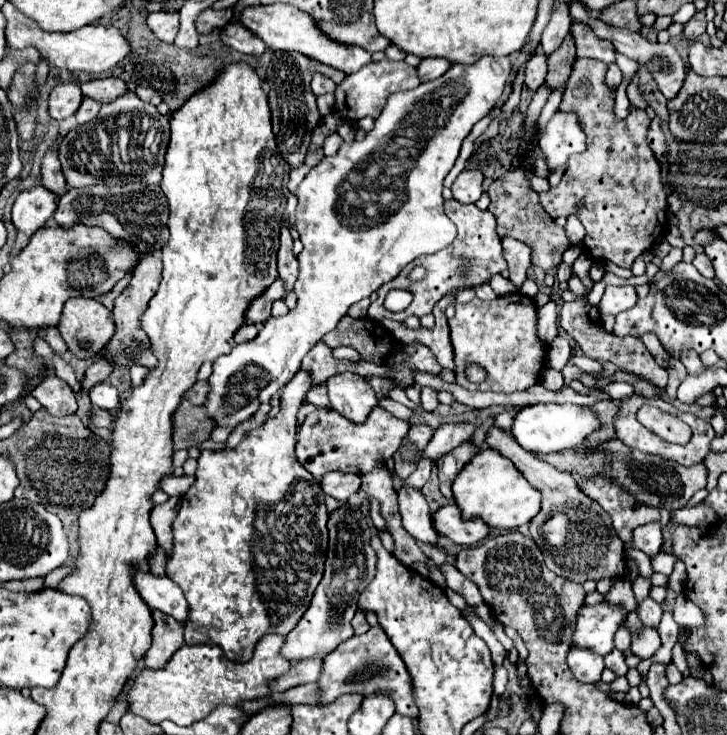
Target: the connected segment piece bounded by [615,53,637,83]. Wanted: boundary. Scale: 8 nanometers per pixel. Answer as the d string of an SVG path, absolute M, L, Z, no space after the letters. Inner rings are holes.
M617 53L617 67L621 69L621 73L623 73L623 77L627 79L627 83L631 83L633 81L633 77L635 77L635 73L637 73L637 63L633 63L633 61L629 61L625 55L621 55L621 53Z

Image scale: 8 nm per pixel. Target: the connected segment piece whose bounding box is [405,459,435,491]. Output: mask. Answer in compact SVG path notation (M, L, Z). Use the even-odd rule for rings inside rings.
M421 459L417 469L405 479L405 487L413 487L413 489L423 489L423 485L429 481L429 475L431 475L431 469L433 469L435 461L431 459Z

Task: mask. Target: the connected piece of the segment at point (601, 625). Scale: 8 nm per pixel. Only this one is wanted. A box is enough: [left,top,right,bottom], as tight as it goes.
[571,603,625,655]

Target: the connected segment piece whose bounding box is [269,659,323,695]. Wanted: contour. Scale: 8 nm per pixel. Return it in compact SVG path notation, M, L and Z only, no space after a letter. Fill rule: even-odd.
M307 659L307 661L301 661L301 663L293 663L289 673L273 679L269 683L269 689L271 689L271 695L277 695L277 693L283 693L287 691L289 687L295 687L295 685L303 685L303 683L315 683L317 681L317 675L321 673L321 659Z

